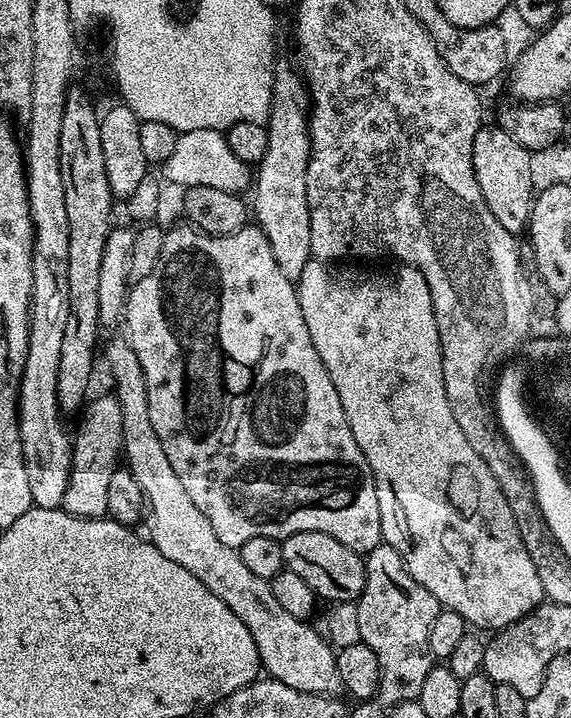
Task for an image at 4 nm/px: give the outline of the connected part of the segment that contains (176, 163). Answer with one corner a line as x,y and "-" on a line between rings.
198,129
179,133
174,142
174,151
162,166
163,179
169,185
176,185
181,190
190,186
215,186
237,194
243,193
244,187
254,180
249,165
242,162
230,150
227,135
218,129

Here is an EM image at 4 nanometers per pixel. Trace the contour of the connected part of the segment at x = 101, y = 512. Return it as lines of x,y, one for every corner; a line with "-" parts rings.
115,395
100,396
83,409
80,433
74,436
72,446
72,469
66,495
60,507
66,514
74,514
87,520
102,520
108,516
110,502
110,478
121,467
123,446
122,407

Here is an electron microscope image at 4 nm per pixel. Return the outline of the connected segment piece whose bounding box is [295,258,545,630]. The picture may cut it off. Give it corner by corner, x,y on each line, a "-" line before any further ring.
315,258
309,260
299,280
295,281
296,293
302,306
302,318
306,318
306,330
310,330
310,338
314,342
314,350
318,350
322,366
326,366
330,374
330,382
334,382
334,390
338,390
338,398
342,398
342,410
346,414
346,422
350,422
354,442
358,442
362,454
366,454
366,462
370,462
378,490
378,514
383,543
394,546
394,550
404,556
406,570
410,570
410,574
414,574
414,578
422,582
422,586
426,586
434,598
438,598
441,606
447,611
462,614
469,625
476,627
477,624
480,628
499,630
507,624
518,622
545,599
542,582
538,582
538,570
534,570
534,562
530,562
530,554
526,554
526,546
522,546
522,534
518,534
518,522
514,522
514,514
510,510
510,502
506,502
506,494
502,494
502,486
498,486
494,474
490,474
490,466
482,462
478,450
470,446
466,434
462,434
462,426
458,426
454,413
450,410
450,402
446,398
446,382
442,378
442,346
434,318
430,286
426,286
426,278
422,273
409,264
397,263
392,266
396,268
388,268
385,272
344,267
348,266

